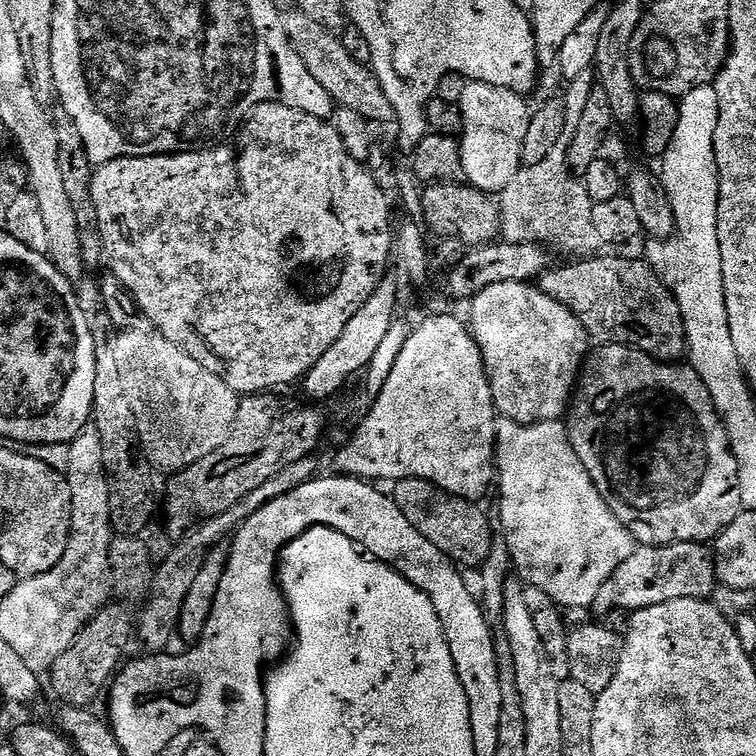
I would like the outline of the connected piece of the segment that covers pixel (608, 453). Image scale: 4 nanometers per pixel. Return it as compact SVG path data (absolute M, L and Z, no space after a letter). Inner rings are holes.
M605 343L591 353L585 359L580 375L577 379L572 394L572 402L566 413L566 427L568 437L574 446L574 454L586 466L598 494L611 505L618 506L618 515L621 520L627 522L633 541L640 546L655 546L657 544L691 544L693 542L712 542L720 535L720 531L734 518L740 515L742 505L740 503L740 475L738 474L738 462L732 452L732 443L728 441L728 429L724 427L724 421L720 418L720 412L714 406L710 398L710 390L702 382L702 378L690 366L683 368L680 362L661 362L654 356L647 356L640 349L626 344Z

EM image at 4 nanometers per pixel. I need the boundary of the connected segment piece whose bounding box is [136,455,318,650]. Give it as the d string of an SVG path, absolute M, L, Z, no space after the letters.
M313 455L304 456L302 459L296 460L294 463L287 464L281 471L277 473L275 477L270 480L265 481L261 487L256 492L252 492L247 495L243 500L234 504L224 512L218 512L212 517L208 517L205 520L200 520L199 523L192 525L185 531L177 540L179 540L172 548L172 550L167 554L166 558L155 567L153 571L152 580L149 584L148 591L146 593L145 602L139 616L137 617L136 630L138 636L141 636L144 643L148 644L149 649L152 650L164 650L172 636L175 637L177 620L181 614L182 602L185 601L186 594L189 593L190 585L194 582L195 578L198 576L198 570L204 564L204 560L207 556L209 548L215 547L221 540L219 540L224 534L226 536L231 535L240 524L244 523L256 512L256 509L260 506L262 501L273 500L276 496L285 496L290 490L294 490L298 485L304 485L306 481L313 479L317 475L318 462Z

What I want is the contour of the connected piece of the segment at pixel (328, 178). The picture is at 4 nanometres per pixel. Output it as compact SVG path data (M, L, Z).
M269 102L267 104L258 104L251 109L250 115L243 121L239 129L240 137L236 140L236 152L232 148L216 148L220 146L208 146L205 152L196 152L200 150L176 150L171 154L141 154L139 156L123 156L117 160L111 160L105 164L99 165L92 173L92 193L94 194L94 210L98 210L98 226L100 227L100 242L102 245L103 255L108 256L108 264L112 267L112 272L128 287L130 295L136 299L136 304L153 320L154 323L164 323L169 328L167 331L173 337L180 338L184 332L184 324L224 363L222 375L224 381L230 385L237 394L264 394L269 390L276 390L279 384L292 384L307 376L309 370L318 362L322 354L337 340L346 326L346 322L352 317L353 312L370 298L372 291L377 288L381 282L384 272L388 268L388 255L391 257L394 252L394 218L392 212L388 209L388 200L384 197L384 192L380 189L380 184L375 180L373 173L361 161L355 160L354 157L346 150L338 130L328 120L319 120L310 114L306 114L297 108L291 108L285 104Z

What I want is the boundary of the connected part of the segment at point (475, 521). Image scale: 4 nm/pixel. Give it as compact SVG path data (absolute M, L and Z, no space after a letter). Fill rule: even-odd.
M414 478L397 480L393 483L392 497L406 520L424 538L433 542L438 550L442 550L452 562L465 569L477 569L489 554L490 542L494 532L485 514L478 508L475 501L450 494L442 490L436 483L426 479Z

